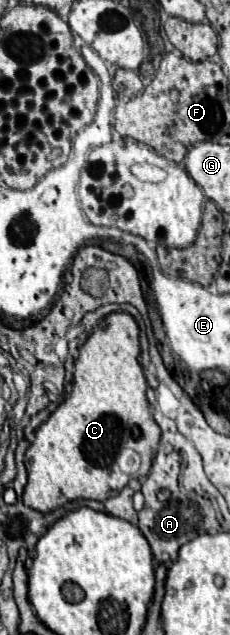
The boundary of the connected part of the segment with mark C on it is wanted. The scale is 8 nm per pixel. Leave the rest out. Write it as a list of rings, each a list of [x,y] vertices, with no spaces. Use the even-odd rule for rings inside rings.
[[[113,312],[97,324],[85,344],[79,348],[79,358],[75,360],[75,382],[73,390],[65,402],[45,420],[37,432],[33,444],[25,454],[25,468],[29,472],[29,482],[25,486],[23,504],[39,510],[43,514],[63,506],[71,500],[107,500],[119,494],[131,478],[149,474],[153,458],[157,454],[161,428],[153,420],[147,402],[147,380],[139,364],[139,326],[131,314]]]

